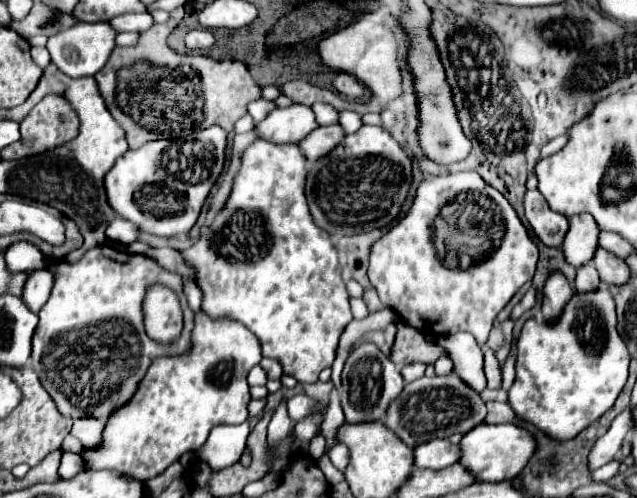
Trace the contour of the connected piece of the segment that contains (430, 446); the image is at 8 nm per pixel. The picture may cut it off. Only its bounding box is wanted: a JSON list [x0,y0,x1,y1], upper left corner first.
[413,439,459,469]

